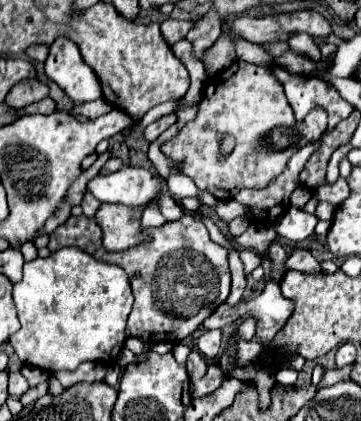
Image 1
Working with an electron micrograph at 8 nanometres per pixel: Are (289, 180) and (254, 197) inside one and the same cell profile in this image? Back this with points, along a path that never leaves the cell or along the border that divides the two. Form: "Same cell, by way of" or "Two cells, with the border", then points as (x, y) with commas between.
Same cell, by way of (275, 188)

